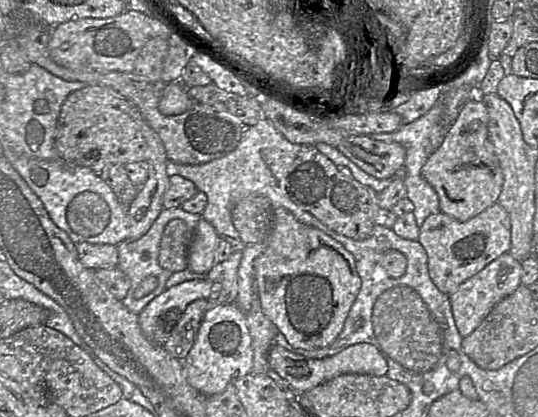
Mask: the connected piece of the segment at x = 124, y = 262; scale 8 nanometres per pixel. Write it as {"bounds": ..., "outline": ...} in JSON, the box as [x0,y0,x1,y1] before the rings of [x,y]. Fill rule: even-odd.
{"bounds":[117,207,201,316],"outline":[[[180,207],[173,209],[163,209],[145,235],[137,240],[125,240],[117,245],[117,268],[120,269],[130,281],[129,290],[126,297],[122,300],[122,303],[129,311],[137,316],[152,299],[154,299],[167,289],[165,283],[167,279],[172,275],[172,272],[165,270],[160,266],[158,262],[158,255],[164,228],[168,222],[174,219],[183,221],[190,229],[194,230],[201,219],[201,215],[188,213]],[[149,276],[155,276],[156,278],[158,278],[159,286],[157,286],[156,289],[148,295],[136,300],[134,298],[134,292],[136,288],[143,279]]]}

